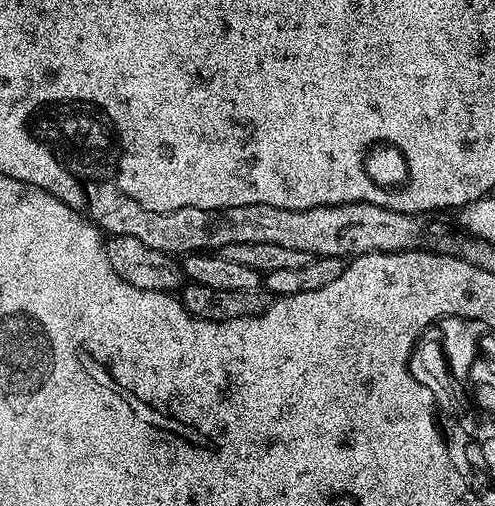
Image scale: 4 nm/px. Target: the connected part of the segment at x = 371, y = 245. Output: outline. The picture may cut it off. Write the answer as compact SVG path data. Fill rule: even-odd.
M367 202L332 204L311 210L279 210L275 206L252 204L230 208L180 208L167 214L145 216L143 210L126 211L126 216L101 214L97 227L110 237L137 238L151 250L178 254L223 250L228 244L243 242L272 242L274 246L288 246L303 250L314 258L331 256L352 258L372 252L407 252L422 247L425 224L420 215L396 212Z

